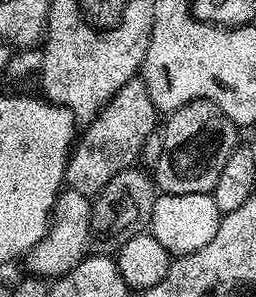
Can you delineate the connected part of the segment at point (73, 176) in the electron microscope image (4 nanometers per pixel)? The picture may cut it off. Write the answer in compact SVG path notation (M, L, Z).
M142 79L125 82L125 86L113 94L109 103L91 119L84 127L87 129L84 132L82 129L81 135L74 141L67 157L66 187L89 198L98 196L109 178L117 178L121 170L132 167L138 161L141 146L145 146L145 138L156 131L155 116L157 109L147 96Z

